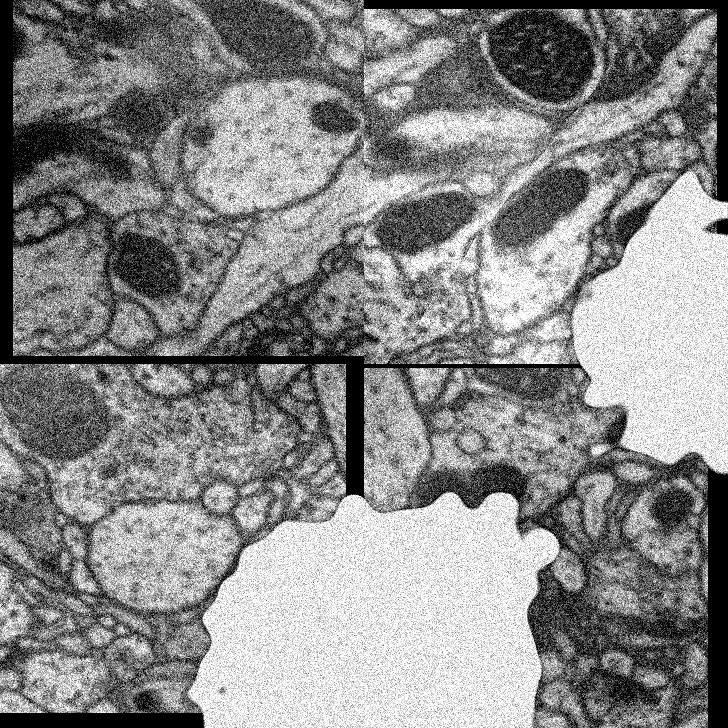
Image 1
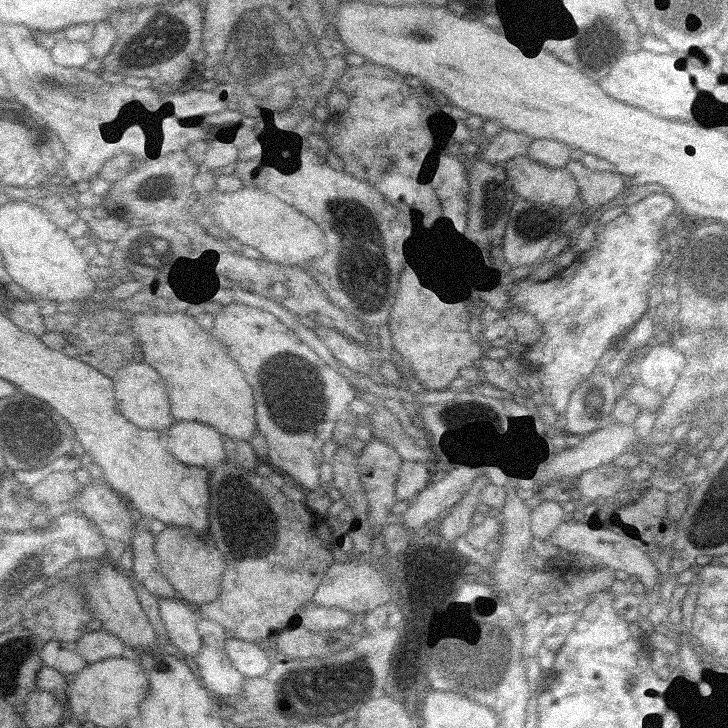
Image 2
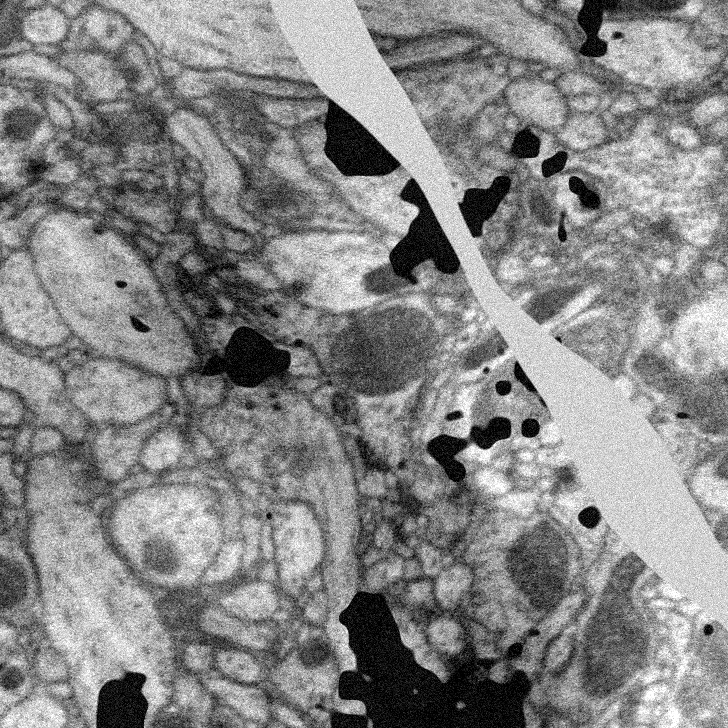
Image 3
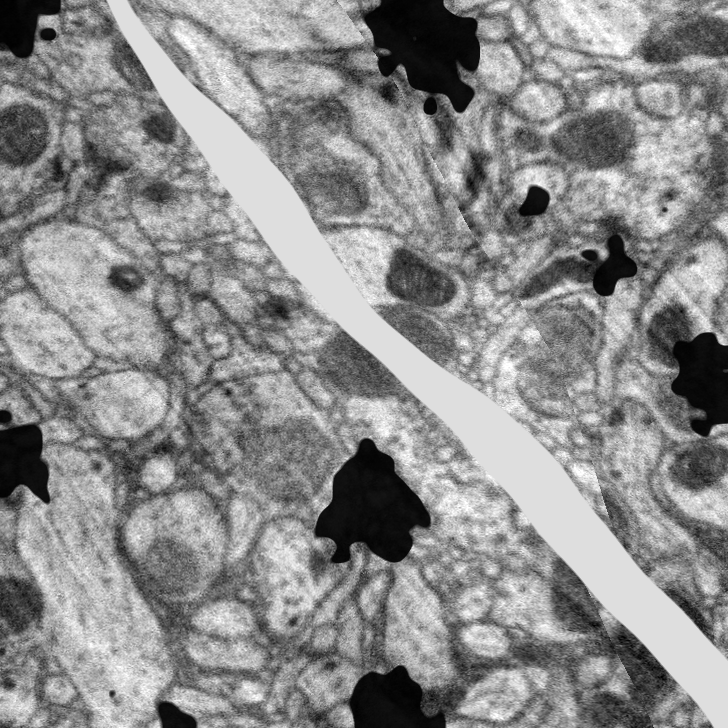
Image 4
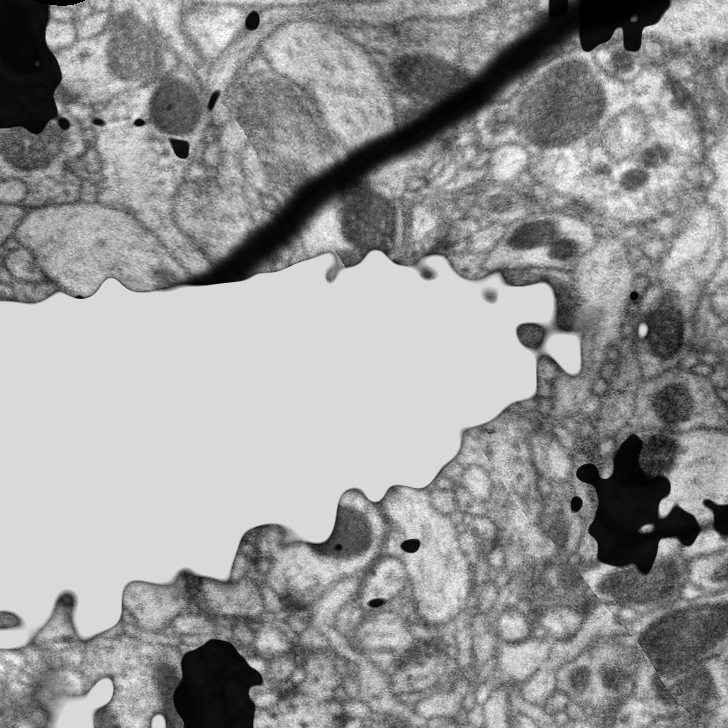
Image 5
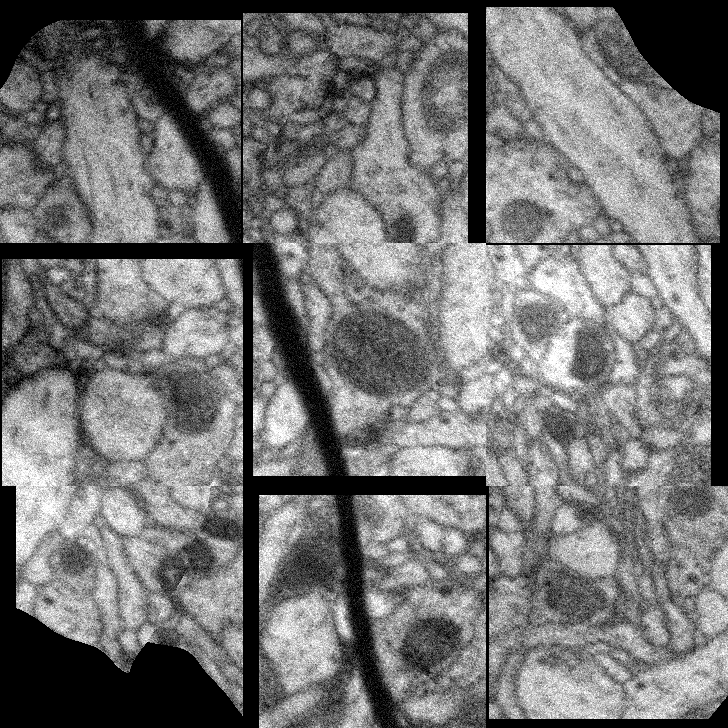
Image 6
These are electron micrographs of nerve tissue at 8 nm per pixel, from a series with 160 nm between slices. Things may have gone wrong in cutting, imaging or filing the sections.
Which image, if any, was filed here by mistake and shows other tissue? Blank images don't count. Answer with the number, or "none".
1

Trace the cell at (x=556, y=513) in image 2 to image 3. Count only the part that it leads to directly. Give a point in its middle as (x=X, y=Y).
(x=452, y=584)

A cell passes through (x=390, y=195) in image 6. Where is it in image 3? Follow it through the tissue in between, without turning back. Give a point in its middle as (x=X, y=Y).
(x=197, y=136)

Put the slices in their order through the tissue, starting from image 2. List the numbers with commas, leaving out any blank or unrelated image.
2, 6, 3, 4, 5

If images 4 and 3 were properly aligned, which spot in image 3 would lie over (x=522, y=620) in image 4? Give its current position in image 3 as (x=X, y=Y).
(x=484, y=610)

